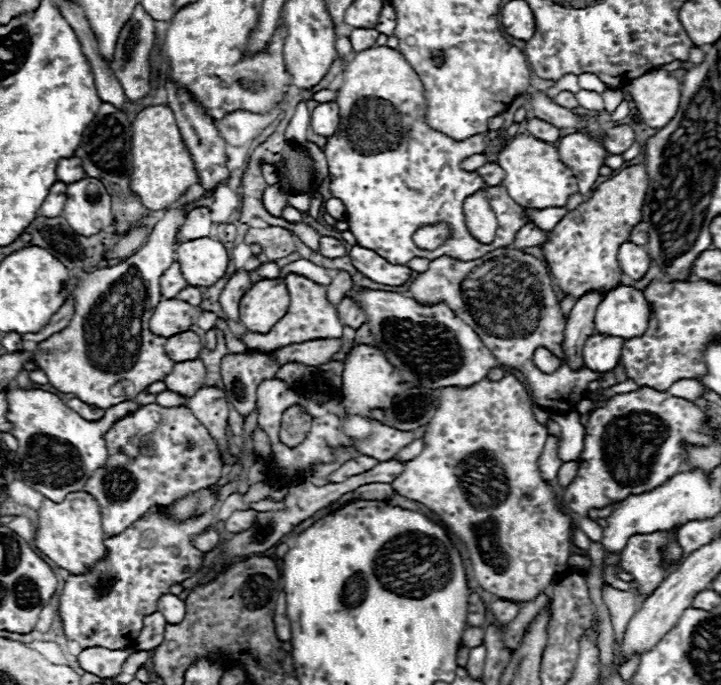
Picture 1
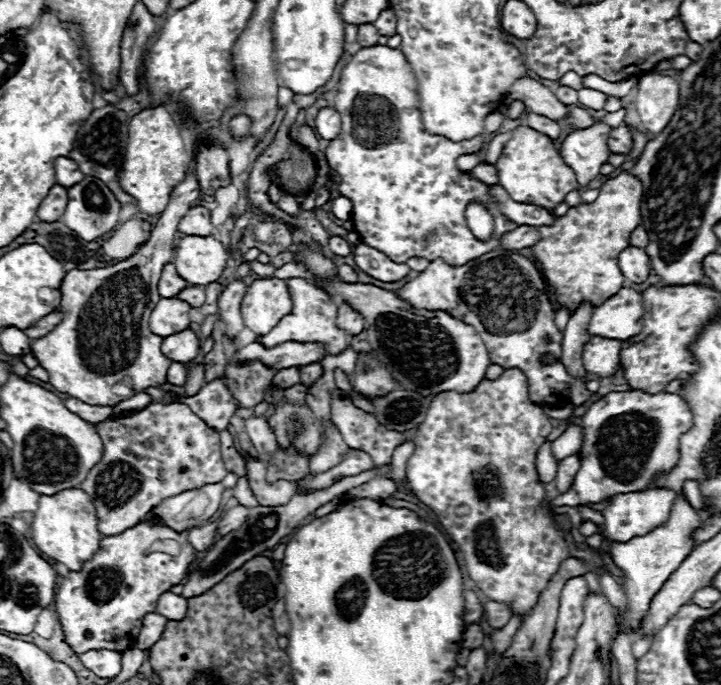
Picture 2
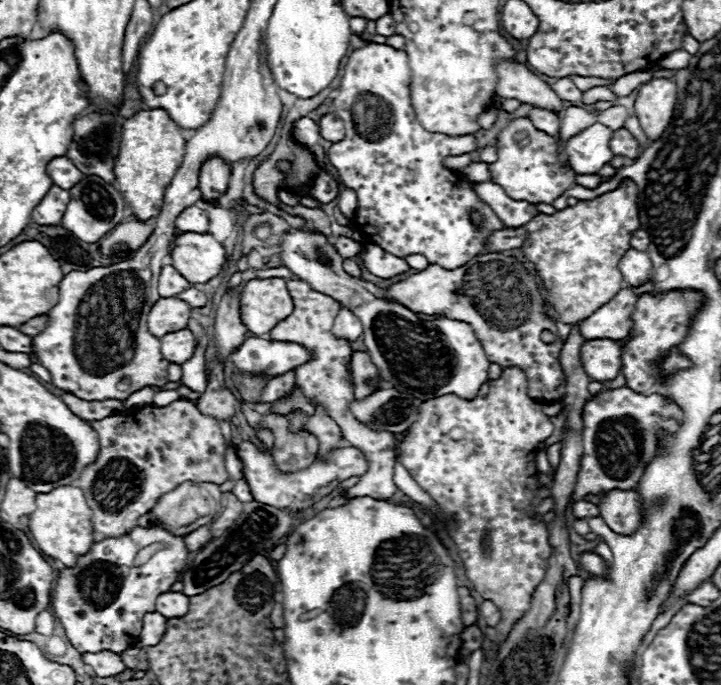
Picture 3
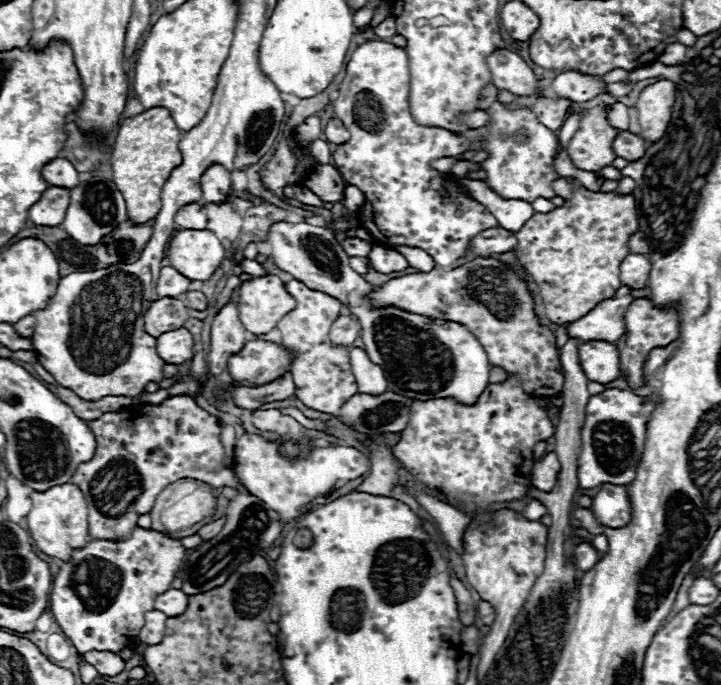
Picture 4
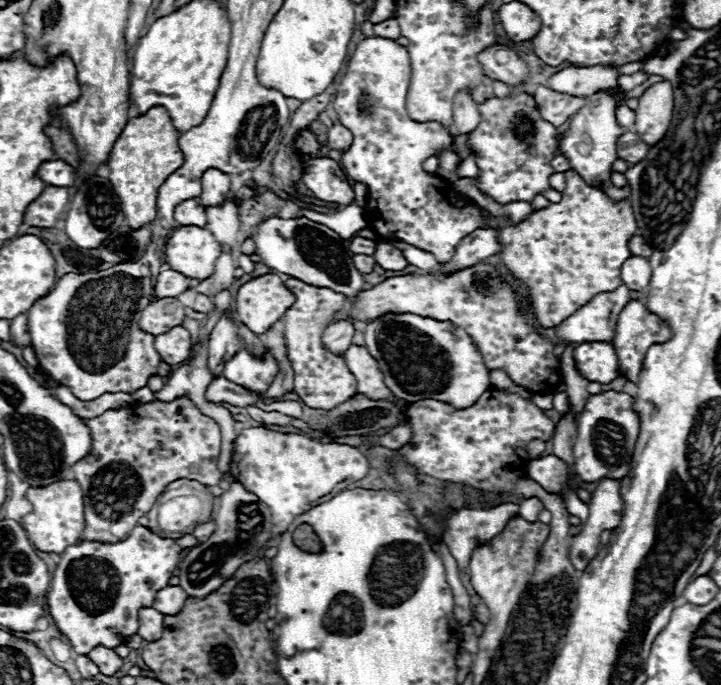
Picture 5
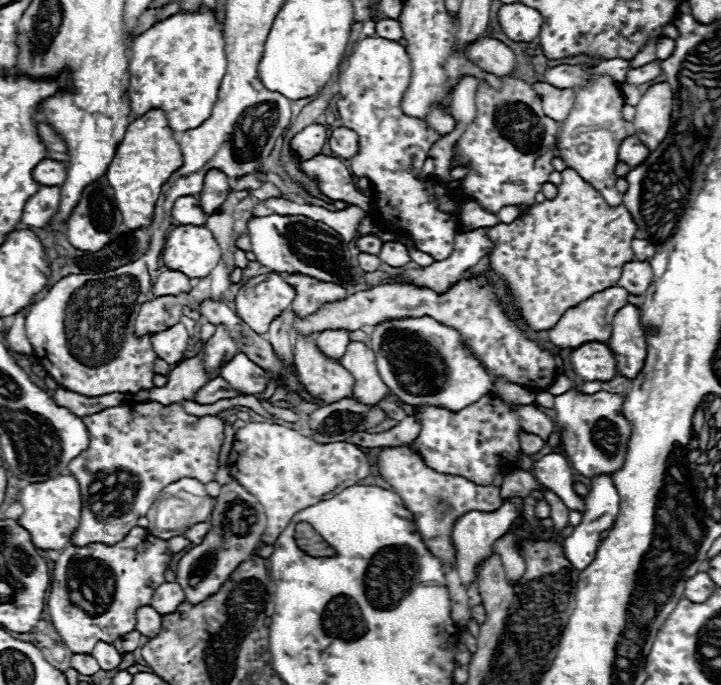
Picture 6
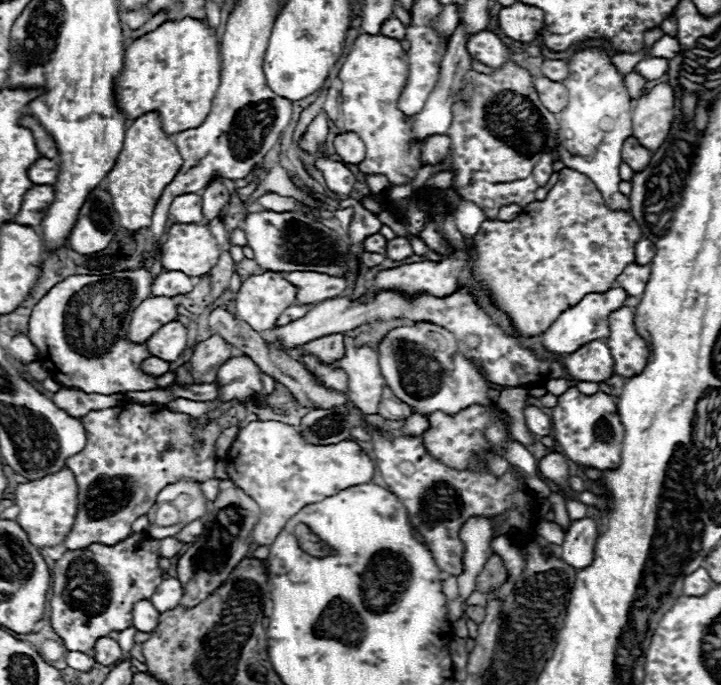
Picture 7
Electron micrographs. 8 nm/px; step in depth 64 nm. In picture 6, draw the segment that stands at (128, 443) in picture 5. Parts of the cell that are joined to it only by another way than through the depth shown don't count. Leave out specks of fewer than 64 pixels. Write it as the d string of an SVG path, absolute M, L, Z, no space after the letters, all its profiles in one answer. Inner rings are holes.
M134 402L106 408L104 412L98 412L96 416L84 416L82 420L88 428L90 444L76 460L72 460L72 464L68 464L82 492L80 528L70 540L72 546L84 546L92 542L116 544L124 540L124 536L136 526L140 516L146 516L160 490L172 484L172 480L192 476L202 484L208 484L216 478L218 454L224 440L224 424L216 416L192 416L178 402L170 406L158 402Z

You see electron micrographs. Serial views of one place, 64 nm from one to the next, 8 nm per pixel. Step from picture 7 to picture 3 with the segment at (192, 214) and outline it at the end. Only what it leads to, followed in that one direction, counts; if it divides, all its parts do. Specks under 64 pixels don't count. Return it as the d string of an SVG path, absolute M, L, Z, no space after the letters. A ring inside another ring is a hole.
M190 206L186 208L178 218L176 218L176 228L178 232L198 232L198 234L206 234L210 226L208 220L208 212L198 208L198 206Z

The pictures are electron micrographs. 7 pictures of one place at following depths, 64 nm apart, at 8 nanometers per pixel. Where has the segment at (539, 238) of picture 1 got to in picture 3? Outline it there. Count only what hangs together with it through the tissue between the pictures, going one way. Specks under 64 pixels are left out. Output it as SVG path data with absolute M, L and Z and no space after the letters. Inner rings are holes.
M520 226L520 228L504 228L500 232L494 232L488 238L488 248L496 250L496 252L504 252L504 250L512 250L512 248L522 248L526 238L528 238L528 232L526 232L524 226Z

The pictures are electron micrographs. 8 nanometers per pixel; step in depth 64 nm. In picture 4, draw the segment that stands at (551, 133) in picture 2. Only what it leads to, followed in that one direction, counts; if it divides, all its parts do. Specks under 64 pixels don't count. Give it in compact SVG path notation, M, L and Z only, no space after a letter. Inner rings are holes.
M538 98L532 102L532 112L536 114L540 124L544 124L552 132L558 132L560 126L564 124L570 106L572 102L564 98Z

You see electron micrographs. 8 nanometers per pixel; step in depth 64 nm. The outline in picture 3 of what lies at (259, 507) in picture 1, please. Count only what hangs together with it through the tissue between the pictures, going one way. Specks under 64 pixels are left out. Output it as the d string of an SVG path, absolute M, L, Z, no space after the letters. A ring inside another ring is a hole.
M240 479L236 482L236 485L234 486L232 492L241 502L253 500L250 488L244 479Z

